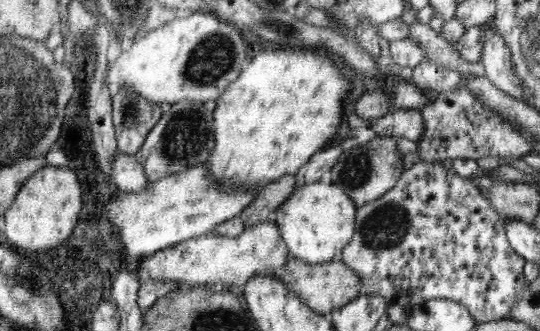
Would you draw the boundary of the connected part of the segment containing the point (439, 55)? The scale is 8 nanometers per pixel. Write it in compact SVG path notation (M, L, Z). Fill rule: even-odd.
M415 23L410 26L409 37L415 39L425 52L426 59L445 69L453 69L462 74L486 76L481 62L470 64L464 60L454 43L441 38L430 25Z

